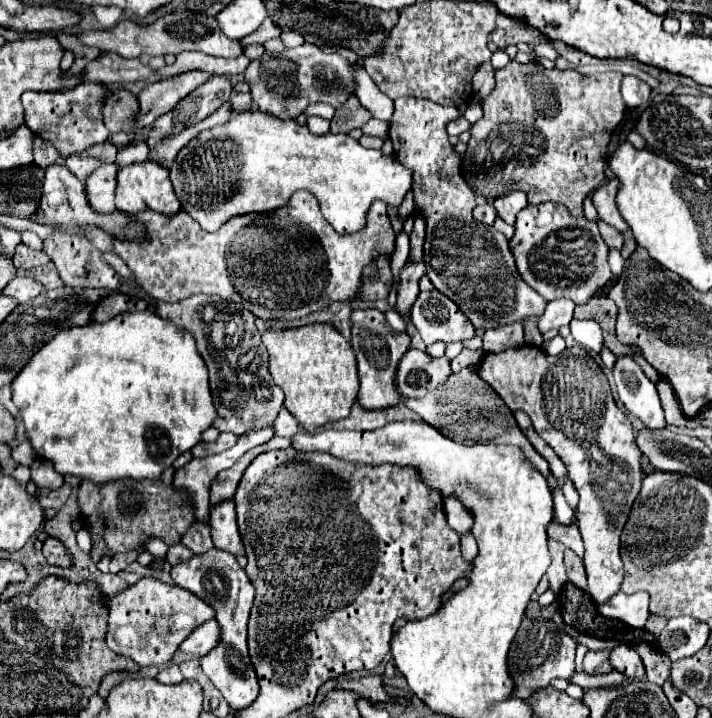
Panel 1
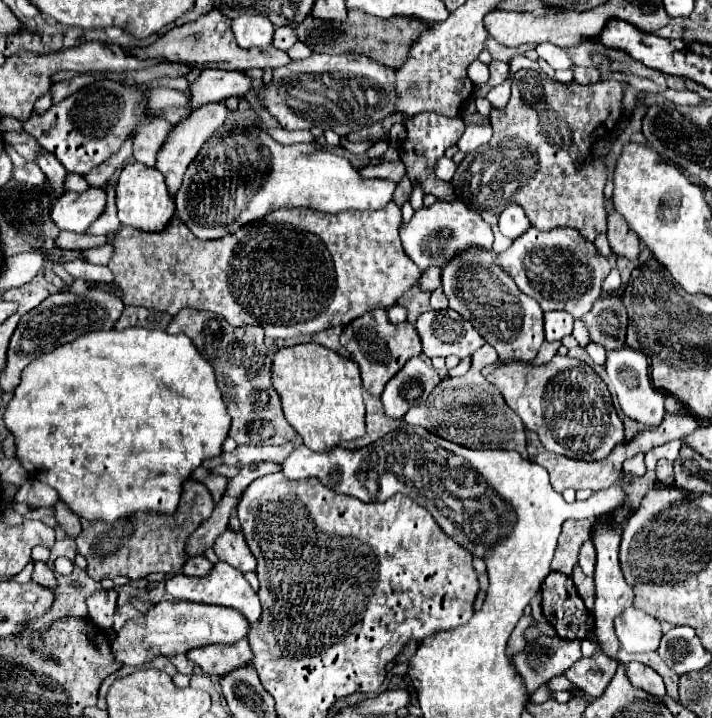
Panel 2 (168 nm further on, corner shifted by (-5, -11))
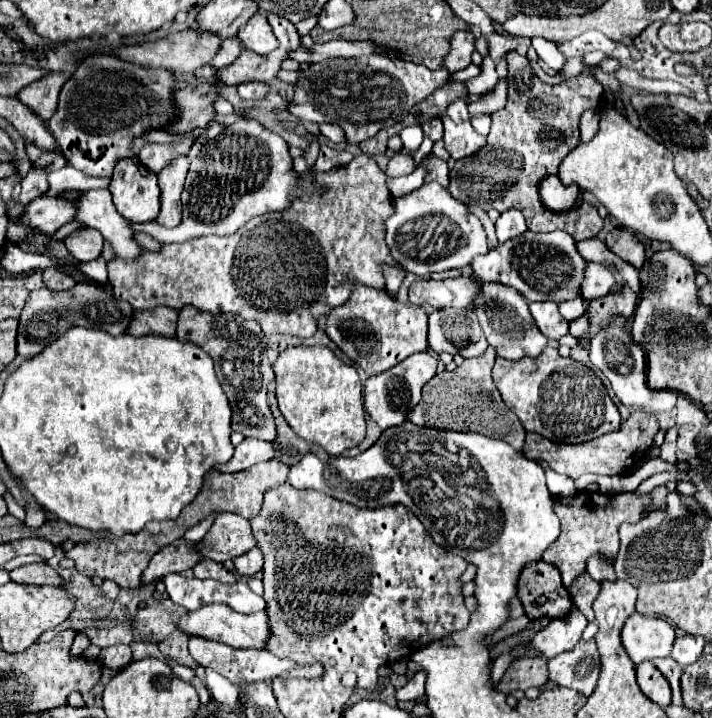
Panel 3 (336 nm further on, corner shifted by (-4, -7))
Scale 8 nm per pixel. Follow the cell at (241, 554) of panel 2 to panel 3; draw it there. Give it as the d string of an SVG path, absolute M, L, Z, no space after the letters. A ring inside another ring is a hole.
M255 547L253 551L247 551L245 555L239 555L237 559L233 559L233 565L235 565L235 571L237 571L237 573L253 577L253 575L259 573L261 567L263 567L261 551Z

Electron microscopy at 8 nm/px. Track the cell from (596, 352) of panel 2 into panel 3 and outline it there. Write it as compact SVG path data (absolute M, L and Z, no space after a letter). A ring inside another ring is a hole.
M583 315L581 319L569 323L569 333L571 333L573 337L577 337L577 339L581 339L583 335L587 335L587 331L589 331L589 321L587 321L585 315Z

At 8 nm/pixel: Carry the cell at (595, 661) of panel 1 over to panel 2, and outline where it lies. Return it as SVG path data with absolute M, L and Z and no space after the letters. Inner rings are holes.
M596 651L592 657L578 659L570 669L564 671L564 677L572 681L580 691L596 699L608 687L610 679L614 677L616 667L618 663L614 659Z

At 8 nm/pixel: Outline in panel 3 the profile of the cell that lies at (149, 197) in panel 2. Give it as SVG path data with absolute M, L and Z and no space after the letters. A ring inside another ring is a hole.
M137 157L117 163L109 185L117 211L127 221L155 221L161 207L161 189L157 175Z

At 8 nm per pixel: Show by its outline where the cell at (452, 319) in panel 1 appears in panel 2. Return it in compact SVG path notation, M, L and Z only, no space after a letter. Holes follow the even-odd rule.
M452 309L428 311L420 315L416 321L416 329L422 339L424 355L430 359L448 355L464 359L486 343L470 325L470 321L462 319L462 315Z

